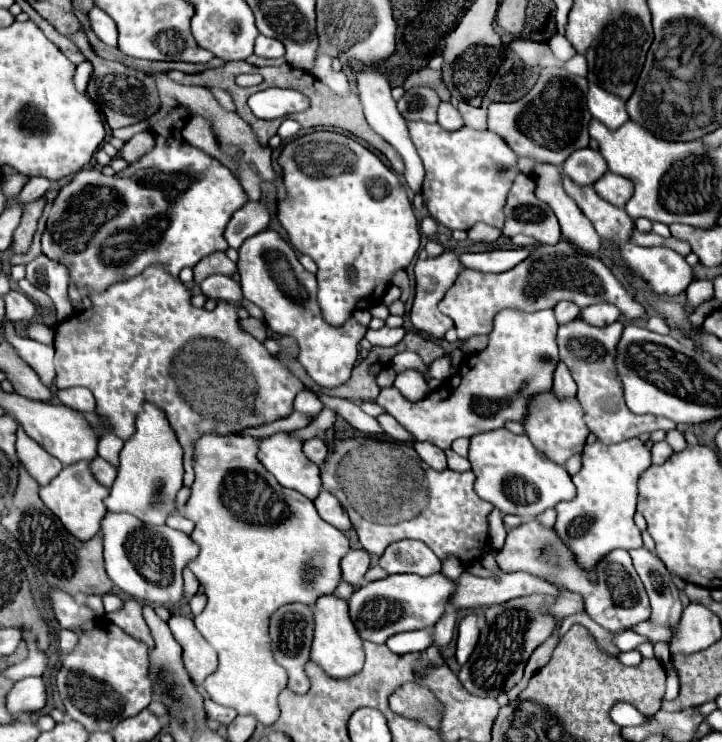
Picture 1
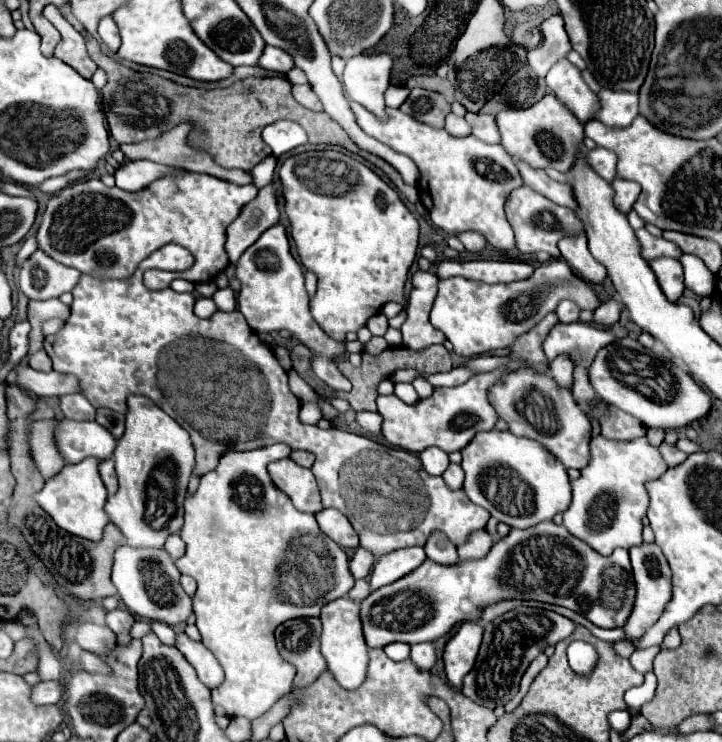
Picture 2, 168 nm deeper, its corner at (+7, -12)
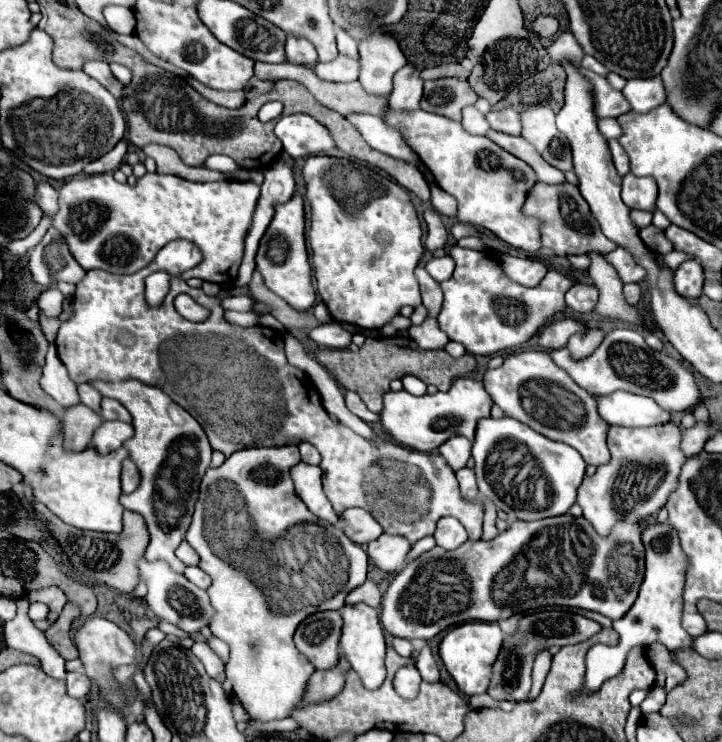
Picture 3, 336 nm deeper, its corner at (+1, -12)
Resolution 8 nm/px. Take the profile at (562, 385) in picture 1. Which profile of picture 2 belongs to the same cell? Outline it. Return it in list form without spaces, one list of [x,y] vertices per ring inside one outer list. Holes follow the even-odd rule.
[[[559,356],[555,358],[551,364],[551,378],[561,386],[561,388],[571,388],[573,384],[573,362],[567,356]]]

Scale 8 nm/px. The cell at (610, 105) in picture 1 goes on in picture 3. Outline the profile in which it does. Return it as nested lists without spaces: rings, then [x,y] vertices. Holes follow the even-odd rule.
[[[661,76],[655,78],[633,78],[623,88],[633,112],[649,112],[651,108],[665,102],[665,86]]]

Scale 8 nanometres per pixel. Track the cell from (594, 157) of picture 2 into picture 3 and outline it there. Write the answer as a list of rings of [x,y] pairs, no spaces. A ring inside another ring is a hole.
[[[609,140],[609,148],[611,148],[613,162],[615,162],[615,168],[617,168],[619,176],[625,176],[629,172],[629,158],[627,158],[625,150],[621,148],[621,144],[617,140]]]

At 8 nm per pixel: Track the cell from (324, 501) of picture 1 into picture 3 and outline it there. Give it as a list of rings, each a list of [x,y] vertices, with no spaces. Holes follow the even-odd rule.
[[[349,508],[341,514],[339,520],[341,520],[343,532],[347,532],[347,536],[357,544],[377,540],[377,536],[383,534],[381,524],[371,516],[371,512],[363,508]]]

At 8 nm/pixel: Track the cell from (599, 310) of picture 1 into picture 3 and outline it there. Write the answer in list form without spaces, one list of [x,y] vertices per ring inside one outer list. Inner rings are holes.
[[[635,282],[625,284],[623,292],[625,292],[625,296],[627,296],[627,302],[629,302],[629,304],[637,304],[637,302],[639,302],[639,298],[641,298],[641,284],[635,284]]]

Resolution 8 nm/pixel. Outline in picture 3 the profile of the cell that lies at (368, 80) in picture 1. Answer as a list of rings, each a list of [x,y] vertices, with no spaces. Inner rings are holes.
[[[381,30],[371,32],[359,42],[359,62],[359,82],[369,94],[375,96],[389,96],[393,74],[407,64],[399,42]]]

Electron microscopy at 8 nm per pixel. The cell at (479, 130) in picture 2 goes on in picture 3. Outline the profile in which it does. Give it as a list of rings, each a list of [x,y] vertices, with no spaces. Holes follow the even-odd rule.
[[[503,108],[503,110],[493,110],[487,114],[487,120],[493,130],[507,132],[507,134],[521,134],[521,118],[519,112],[513,108]]]

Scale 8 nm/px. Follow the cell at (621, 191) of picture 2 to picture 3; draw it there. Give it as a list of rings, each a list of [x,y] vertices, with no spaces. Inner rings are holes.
[[[631,172],[623,178],[623,192],[621,198],[629,208],[637,208],[637,210],[655,210],[655,200],[657,200],[657,182],[647,176],[647,178],[639,178],[633,176]]]

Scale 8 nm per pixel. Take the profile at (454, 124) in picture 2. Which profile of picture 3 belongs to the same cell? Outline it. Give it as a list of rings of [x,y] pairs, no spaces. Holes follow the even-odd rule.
[[[467,106],[463,110],[461,124],[463,124],[463,128],[467,128],[467,132],[479,134],[479,136],[487,134],[487,130],[489,130],[489,122],[485,120],[485,114],[481,114],[475,106]]]

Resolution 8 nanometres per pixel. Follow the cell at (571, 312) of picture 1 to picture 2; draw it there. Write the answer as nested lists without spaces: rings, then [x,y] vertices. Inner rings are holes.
[[[563,300],[559,306],[557,306],[557,316],[559,316],[559,322],[563,324],[571,324],[579,318],[579,308],[571,302],[571,300]]]

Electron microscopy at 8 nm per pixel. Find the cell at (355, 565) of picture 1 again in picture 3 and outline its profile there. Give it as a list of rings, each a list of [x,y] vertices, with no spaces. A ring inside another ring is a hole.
[[[381,534],[375,542],[369,542],[367,554],[377,568],[385,572],[395,572],[405,564],[405,558],[411,550],[411,544],[405,536],[399,534]]]

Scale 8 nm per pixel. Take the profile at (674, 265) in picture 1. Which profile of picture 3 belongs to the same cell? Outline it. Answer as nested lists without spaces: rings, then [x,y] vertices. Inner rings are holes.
[[[687,260],[675,270],[675,290],[683,298],[699,298],[703,292],[703,266],[697,260]]]

